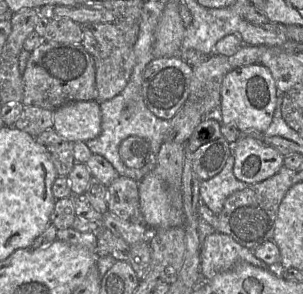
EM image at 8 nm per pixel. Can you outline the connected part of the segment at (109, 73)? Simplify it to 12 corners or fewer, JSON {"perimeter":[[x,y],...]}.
{"perimeter":[[114,23],[82,25],[95,37],[97,102],[118,95],[136,63]]}

